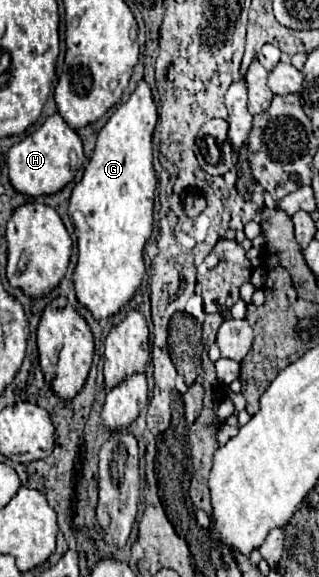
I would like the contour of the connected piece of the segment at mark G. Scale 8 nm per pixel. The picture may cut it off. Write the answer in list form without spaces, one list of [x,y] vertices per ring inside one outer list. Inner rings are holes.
[[[141,80],[127,104],[121,104],[97,134],[95,152],[69,200],[69,216],[75,220],[79,248],[73,286],[79,304],[83,304],[95,320],[111,318],[125,308],[145,276],[143,248],[153,228],[157,188],[151,148],[155,122],[157,108],[149,86]]]

